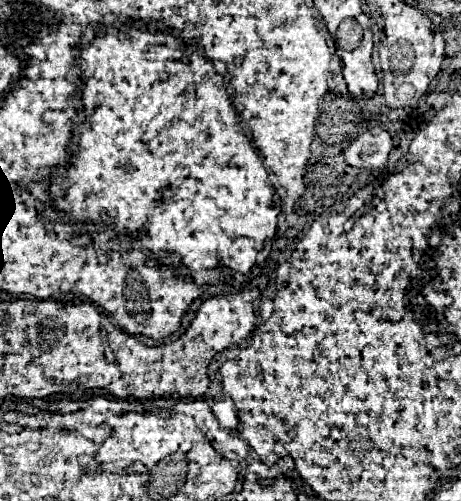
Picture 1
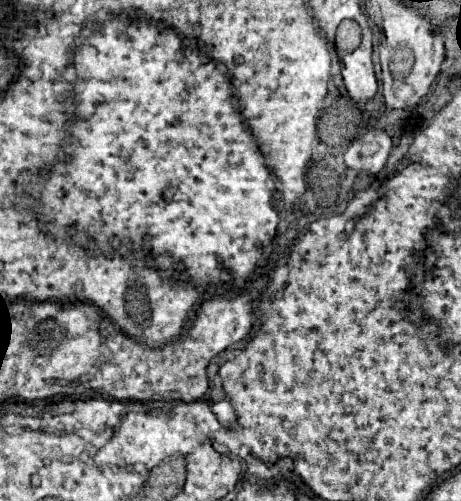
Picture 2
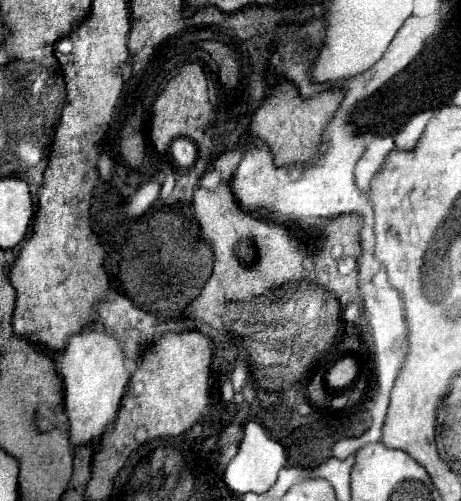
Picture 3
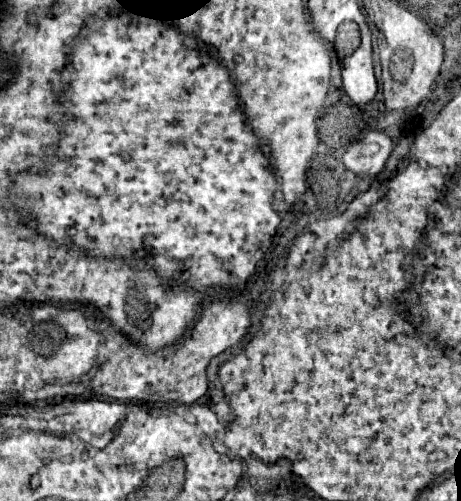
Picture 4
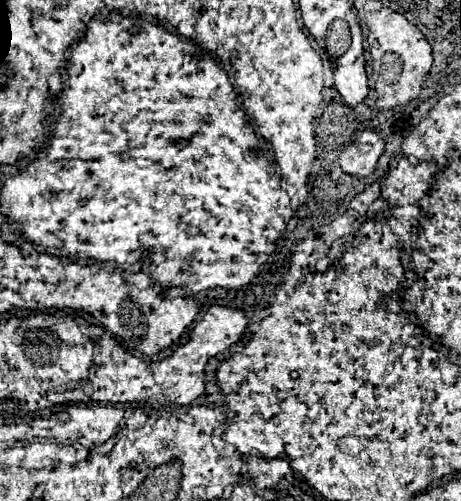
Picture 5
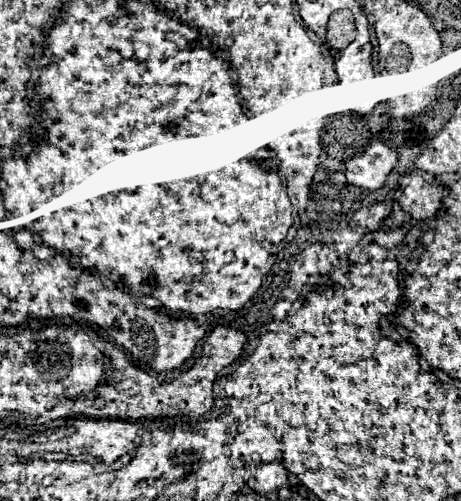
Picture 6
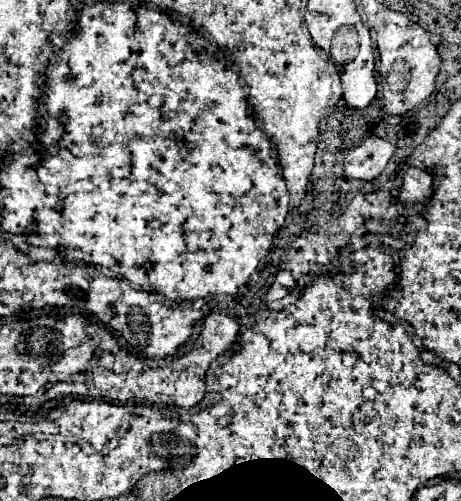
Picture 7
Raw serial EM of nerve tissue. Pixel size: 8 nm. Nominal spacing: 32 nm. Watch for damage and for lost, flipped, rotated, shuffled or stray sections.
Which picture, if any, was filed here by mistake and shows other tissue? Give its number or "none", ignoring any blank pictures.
3

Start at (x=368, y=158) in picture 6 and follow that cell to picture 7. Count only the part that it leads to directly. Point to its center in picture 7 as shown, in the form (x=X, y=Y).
(x=366, y=163)

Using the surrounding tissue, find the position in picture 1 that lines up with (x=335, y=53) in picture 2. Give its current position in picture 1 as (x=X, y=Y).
(x=335, y=53)

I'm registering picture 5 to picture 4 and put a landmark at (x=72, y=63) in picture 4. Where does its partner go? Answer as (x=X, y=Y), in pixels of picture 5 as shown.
(x=73, y=66)

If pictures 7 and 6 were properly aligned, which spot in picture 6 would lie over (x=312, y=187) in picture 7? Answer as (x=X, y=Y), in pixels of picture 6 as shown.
(x=315, y=196)

